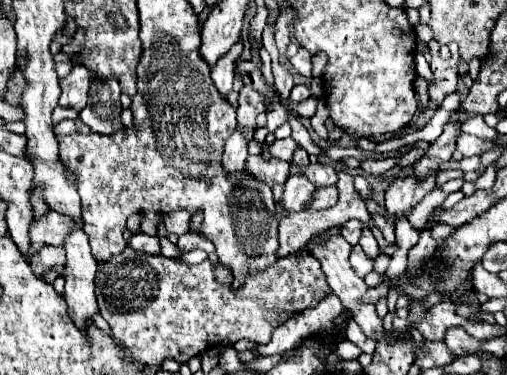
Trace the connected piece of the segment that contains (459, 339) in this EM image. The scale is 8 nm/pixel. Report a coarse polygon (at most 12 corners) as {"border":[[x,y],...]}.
{"border":[[463,327],[445,333],[453,357],[473,355],[481,341]]}

